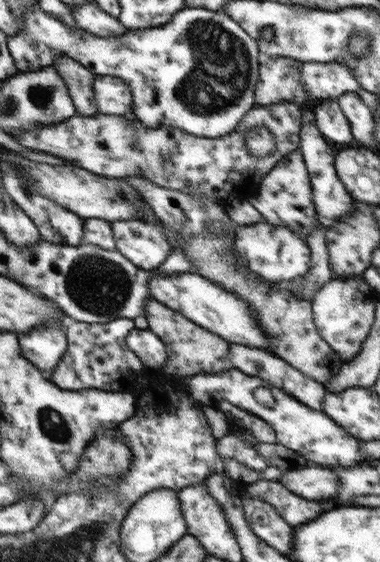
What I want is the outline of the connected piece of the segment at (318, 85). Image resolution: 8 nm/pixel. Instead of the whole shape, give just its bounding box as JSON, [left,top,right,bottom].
[299,61,361,106]

